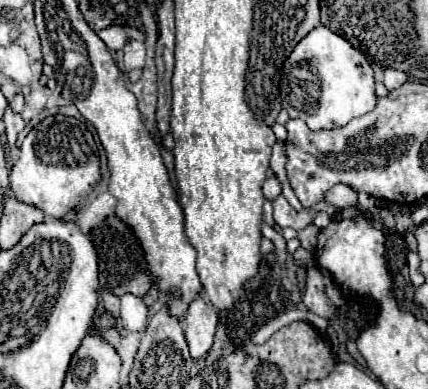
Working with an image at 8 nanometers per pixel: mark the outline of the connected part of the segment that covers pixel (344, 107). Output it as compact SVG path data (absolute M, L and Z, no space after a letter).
M325 26L311 30L283 64L281 104L291 118L301 118L309 130L333 130L371 112L377 106L375 78L369 58L343 36Z

